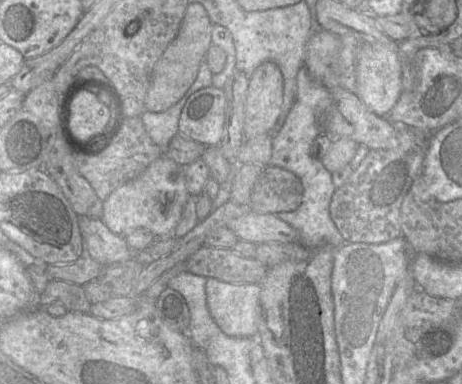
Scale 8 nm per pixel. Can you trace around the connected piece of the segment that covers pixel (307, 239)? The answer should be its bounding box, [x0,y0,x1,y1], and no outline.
[270,65,346,250]

